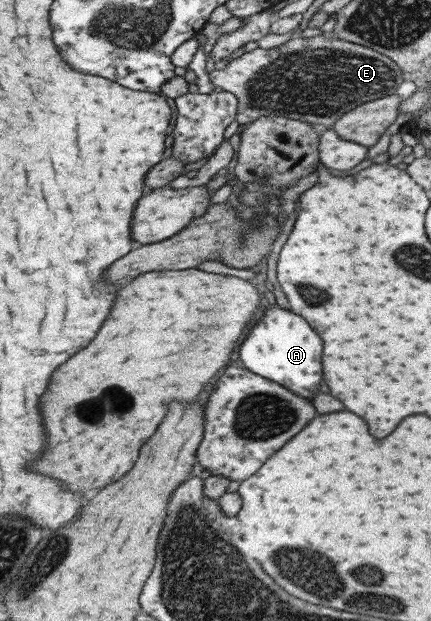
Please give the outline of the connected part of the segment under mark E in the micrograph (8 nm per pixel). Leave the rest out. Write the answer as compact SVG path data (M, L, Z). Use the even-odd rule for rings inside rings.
M322 35L314 37L292 37L275 48L255 48L250 52L243 52L222 68L213 69L208 79L214 87L228 92L236 97L235 120L239 125L245 125L258 117L284 117L290 120L308 122L314 126L330 128L333 122L350 110L376 98L396 94L402 80L401 70L383 54L368 47L352 44L340 39L330 39Z

